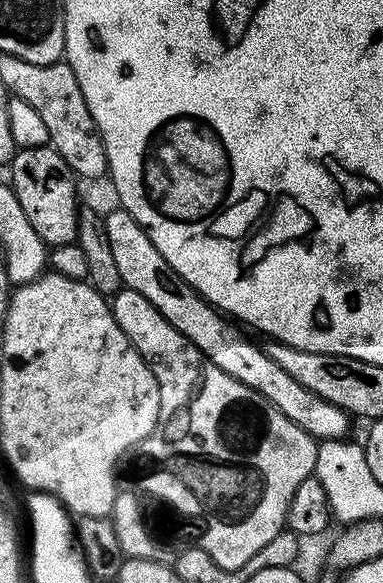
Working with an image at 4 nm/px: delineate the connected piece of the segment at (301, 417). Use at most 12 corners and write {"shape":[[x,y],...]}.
{"shape":[[127,211],[103,219],[124,289],[314,440],[350,415],[291,380],[188,286]]}

